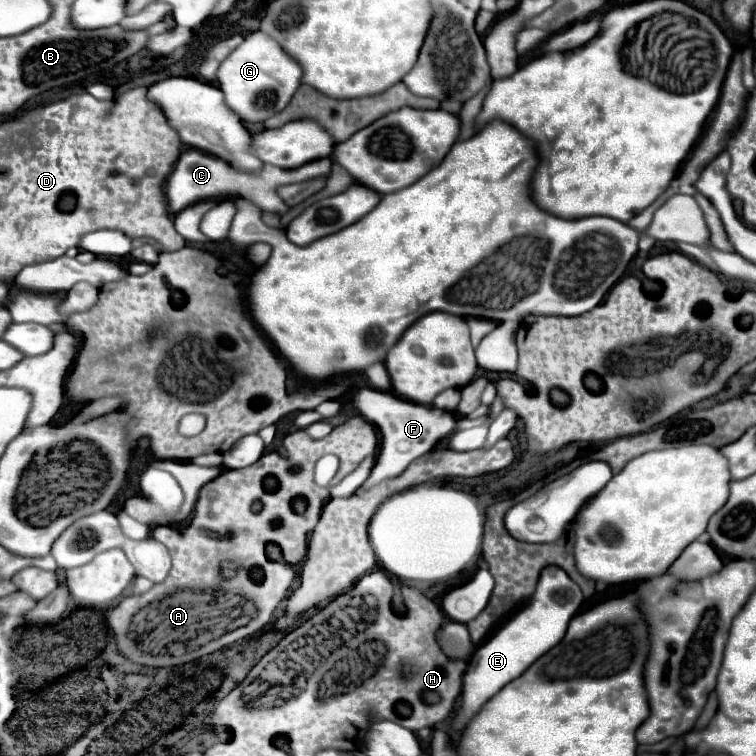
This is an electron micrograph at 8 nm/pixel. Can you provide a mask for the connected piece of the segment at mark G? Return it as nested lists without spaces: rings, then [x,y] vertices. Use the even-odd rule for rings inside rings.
[[[261,31],[249,33],[245,41],[233,49],[217,69],[217,81],[225,95],[225,103],[245,123],[263,123],[265,119],[285,109],[295,89],[299,87],[299,79],[301,67],[291,57],[287,57],[277,41]]]

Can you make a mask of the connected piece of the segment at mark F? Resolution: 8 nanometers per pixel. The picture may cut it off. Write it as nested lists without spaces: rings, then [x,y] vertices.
[[[371,387],[359,389],[353,397],[353,405],[369,423],[375,423],[379,427],[381,437],[383,437],[383,445],[379,451],[377,463],[375,463],[371,475],[367,477],[367,481],[361,485],[361,489],[371,489],[385,479],[397,477],[399,473],[403,473],[403,469],[407,469],[407,465],[413,459],[431,451],[439,439],[447,437],[455,429],[455,417],[449,411],[441,411],[441,409],[433,409],[433,407],[429,409],[425,405],[405,401],[391,393],[377,391]]]

